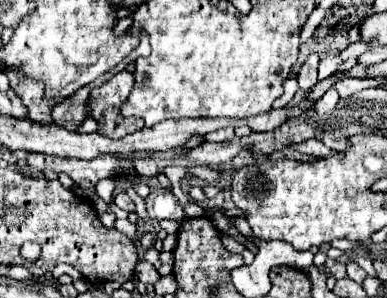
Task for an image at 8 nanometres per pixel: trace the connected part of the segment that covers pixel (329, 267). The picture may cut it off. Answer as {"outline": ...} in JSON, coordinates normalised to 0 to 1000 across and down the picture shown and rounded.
{"outline":[[[845,869],[837,886],[837,896],[842,913],[848,913],[848,919],[853,919],[853,926],[863,930],[868,940],[897,926],[894,893],[873,883],[860,869]]]}

